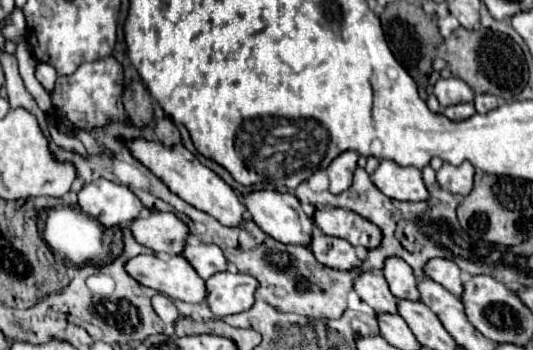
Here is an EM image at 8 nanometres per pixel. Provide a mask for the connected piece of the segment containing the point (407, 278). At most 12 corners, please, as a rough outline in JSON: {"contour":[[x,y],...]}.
{"contour":[[398,257],[384,265],[384,277],[398,299],[420,301],[416,275]]}

